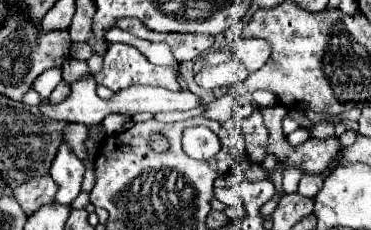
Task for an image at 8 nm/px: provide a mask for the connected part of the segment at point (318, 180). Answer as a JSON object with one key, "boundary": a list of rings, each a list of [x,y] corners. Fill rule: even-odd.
{"boundary":[[[303,175],[301,183],[299,183],[299,195],[303,197],[315,197],[319,193],[319,187],[323,185],[325,177],[319,175]]]}

